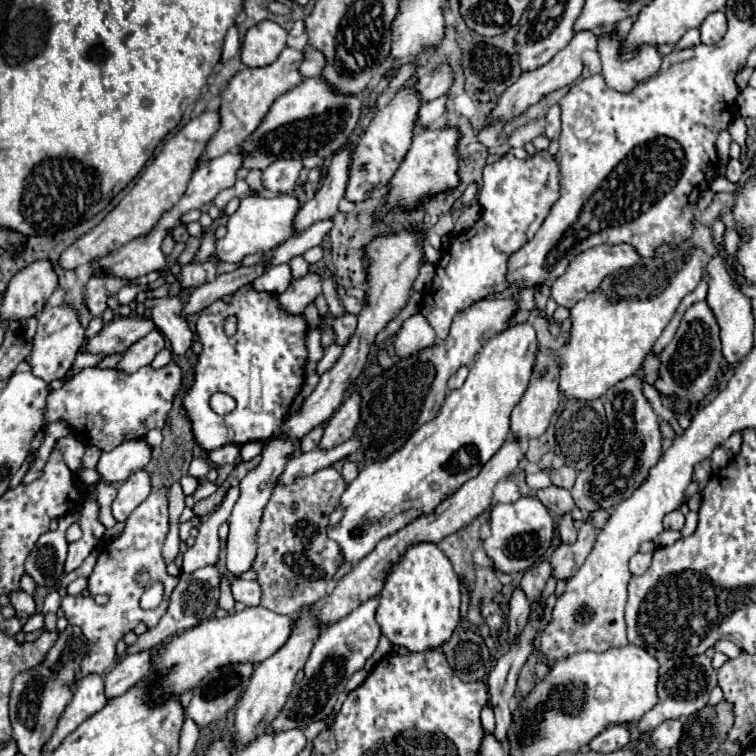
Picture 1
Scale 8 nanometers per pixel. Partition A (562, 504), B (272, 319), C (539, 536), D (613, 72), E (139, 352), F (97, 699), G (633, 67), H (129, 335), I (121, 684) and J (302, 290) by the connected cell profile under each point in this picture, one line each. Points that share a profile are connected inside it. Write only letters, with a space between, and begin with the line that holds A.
A
B
C
D G
E
F
H
I
J

